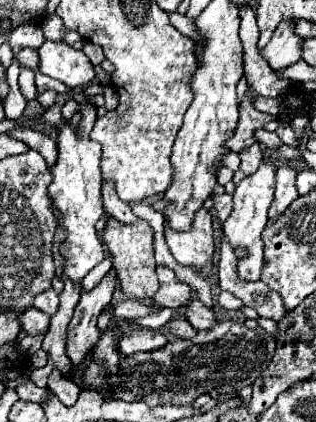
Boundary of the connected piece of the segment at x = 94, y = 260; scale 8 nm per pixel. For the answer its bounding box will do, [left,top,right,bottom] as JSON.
[49,102,103,282]

